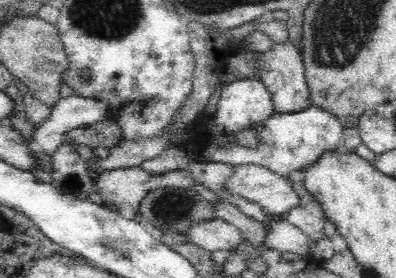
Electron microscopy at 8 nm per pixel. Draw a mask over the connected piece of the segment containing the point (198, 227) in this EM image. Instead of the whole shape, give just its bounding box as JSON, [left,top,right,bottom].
[186,219,244,250]

